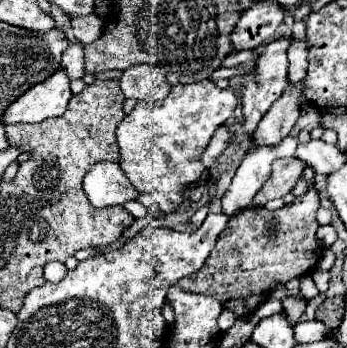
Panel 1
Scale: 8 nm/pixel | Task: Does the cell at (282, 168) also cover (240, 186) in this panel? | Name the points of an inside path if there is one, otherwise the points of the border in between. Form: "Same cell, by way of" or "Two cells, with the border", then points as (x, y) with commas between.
Two cells, with the border (252, 208), (252, 200), (255, 198), (255, 195), (263, 188), (263, 185), (272, 175), (273, 161), (278, 158), (294, 156)

